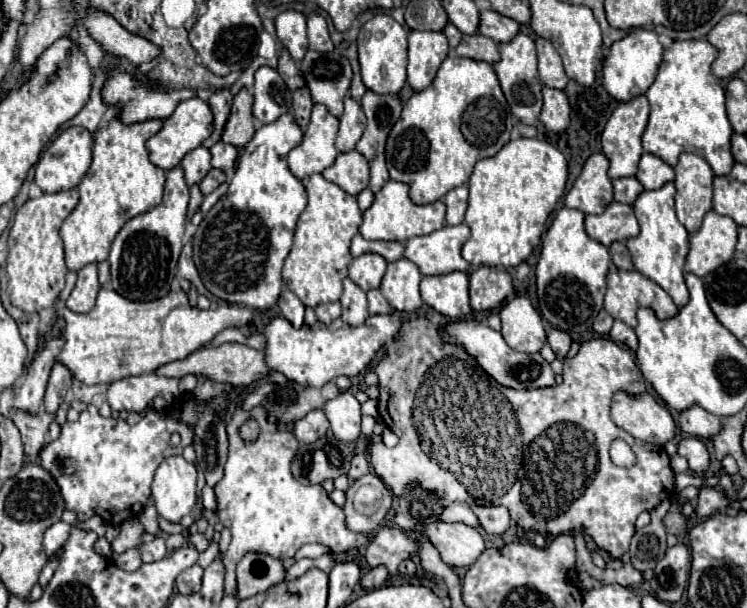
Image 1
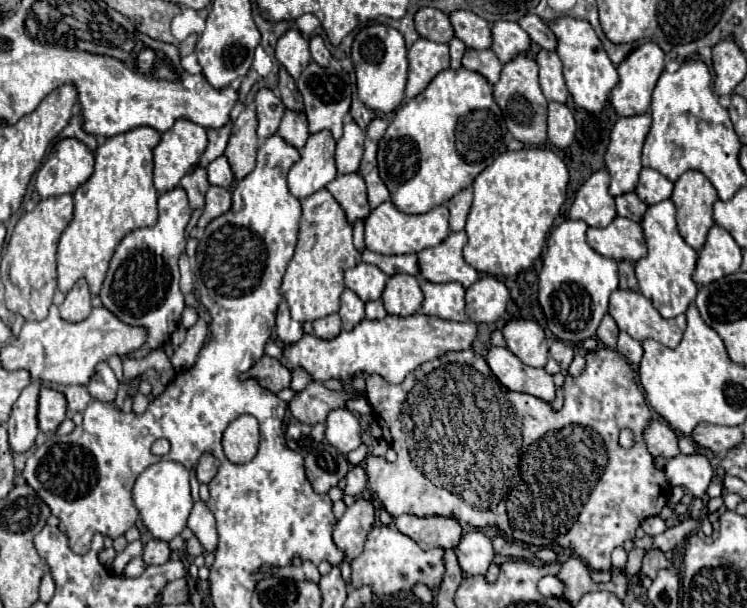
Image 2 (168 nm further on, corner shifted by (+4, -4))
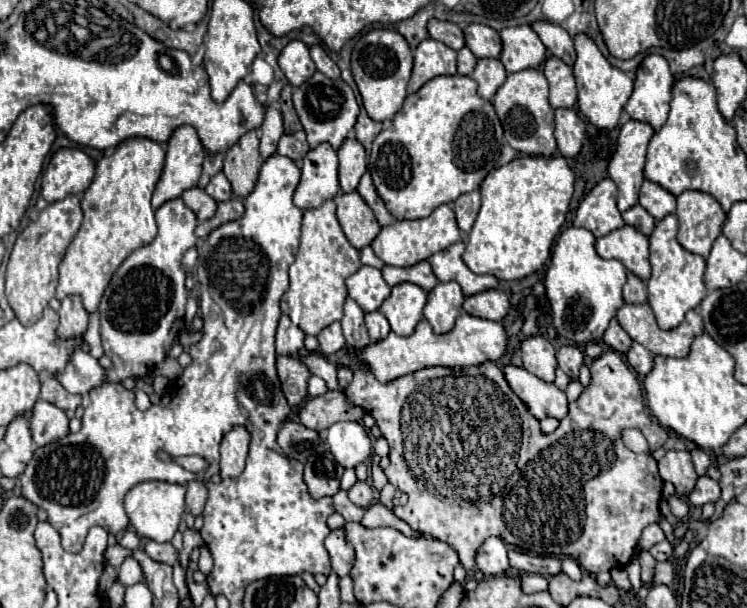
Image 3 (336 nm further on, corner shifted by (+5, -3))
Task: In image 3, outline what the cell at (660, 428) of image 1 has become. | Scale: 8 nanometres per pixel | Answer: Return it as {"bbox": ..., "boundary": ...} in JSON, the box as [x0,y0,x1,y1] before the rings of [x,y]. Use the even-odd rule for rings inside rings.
{"bbox":[658,450,698,496],"boundary":[[[668,450],[662,460],[658,460],[662,480],[668,480],[676,486],[676,494],[684,496],[694,488],[698,474],[692,466],[692,456],[688,450]]]}

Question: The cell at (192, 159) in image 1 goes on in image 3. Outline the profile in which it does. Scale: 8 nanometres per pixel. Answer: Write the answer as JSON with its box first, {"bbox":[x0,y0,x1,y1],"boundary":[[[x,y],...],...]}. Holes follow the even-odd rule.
{"bbox":[182,186,216,220],"boundary":[[[194,186],[190,190],[186,190],[182,194],[184,204],[198,216],[198,220],[208,220],[210,216],[214,216],[214,208],[216,208],[216,200],[212,196],[206,194],[206,190]]]}

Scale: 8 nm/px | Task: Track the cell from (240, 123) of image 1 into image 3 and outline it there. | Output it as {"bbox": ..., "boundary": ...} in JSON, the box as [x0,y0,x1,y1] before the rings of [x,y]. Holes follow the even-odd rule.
{"bbox":[224,130,262,198],"boundary":[[[250,130],[230,146],[224,156],[224,174],[232,184],[234,196],[246,198],[252,192],[260,164],[262,156],[258,152],[258,134],[256,130]]]}

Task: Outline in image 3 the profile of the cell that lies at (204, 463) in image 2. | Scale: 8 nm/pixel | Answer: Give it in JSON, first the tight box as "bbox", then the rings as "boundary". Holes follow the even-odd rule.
{"bbox":[186,480,208,516],"boundary":[[[192,480],[192,482],[186,484],[186,488],[188,488],[188,492],[186,492],[186,508],[188,508],[194,516],[202,514],[204,504],[206,504],[206,498],[208,498],[208,494],[206,494],[206,484],[200,482],[200,480]]]}

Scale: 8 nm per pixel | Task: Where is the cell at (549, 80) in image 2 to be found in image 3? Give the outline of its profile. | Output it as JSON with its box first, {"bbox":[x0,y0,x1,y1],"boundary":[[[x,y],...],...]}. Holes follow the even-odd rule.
{"bbox":[542,56,576,108],"boundary":[[[556,56],[546,58],[542,72],[550,84],[550,106],[552,108],[572,108],[576,102],[576,82],[570,72],[570,66],[566,66]]]}

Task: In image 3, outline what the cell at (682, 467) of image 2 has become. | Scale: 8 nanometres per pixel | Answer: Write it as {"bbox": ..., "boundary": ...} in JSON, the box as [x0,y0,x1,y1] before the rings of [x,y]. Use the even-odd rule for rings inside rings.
{"bbox":[688,476,720,506],"boundary":[[[698,476],[694,488],[688,492],[688,502],[694,506],[702,506],[706,502],[716,502],[720,496],[718,482],[710,476]]]}

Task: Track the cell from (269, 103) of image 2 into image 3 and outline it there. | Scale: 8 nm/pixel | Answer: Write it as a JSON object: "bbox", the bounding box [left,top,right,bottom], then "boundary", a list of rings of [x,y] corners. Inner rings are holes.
{"bbox":[258,106,284,158],"boundary":[[[266,106],[266,118],[264,118],[258,132],[260,132],[260,154],[262,154],[262,158],[266,158],[266,156],[276,152],[278,140],[280,140],[282,132],[284,132],[282,114],[276,108]]]}

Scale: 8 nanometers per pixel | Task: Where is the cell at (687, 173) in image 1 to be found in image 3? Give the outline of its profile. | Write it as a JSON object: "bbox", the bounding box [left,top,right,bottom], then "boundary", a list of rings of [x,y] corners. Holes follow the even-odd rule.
{"bbox":[678,190,724,258],"boundary":[[[684,190],[678,196],[678,242],[694,254],[706,258],[712,242],[722,232],[724,210],[712,194],[700,190]]]}

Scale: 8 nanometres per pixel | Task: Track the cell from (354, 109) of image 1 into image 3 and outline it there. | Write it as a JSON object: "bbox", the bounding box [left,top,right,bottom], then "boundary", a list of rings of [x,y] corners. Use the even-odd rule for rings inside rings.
{"bbox":[338,138,366,192],"boundary":[[[346,138],[346,142],[338,150],[338,172],[340,172],[340,188],[342,192],[352,192],[358,186],[362,172],[366,170],[366,152],[364,146],[356,138]]]}

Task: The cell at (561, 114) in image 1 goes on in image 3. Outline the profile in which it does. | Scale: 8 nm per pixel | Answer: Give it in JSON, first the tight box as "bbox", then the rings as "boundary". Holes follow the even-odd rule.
{"bbox":[554,108,584,156],"boundary":[[[558,108],[556,112],[556,128],[554,136],[558,142],[558,152],[562,156],[576,156],[584,142],[584,120],[578,116],[576,110],[570,108]]]}

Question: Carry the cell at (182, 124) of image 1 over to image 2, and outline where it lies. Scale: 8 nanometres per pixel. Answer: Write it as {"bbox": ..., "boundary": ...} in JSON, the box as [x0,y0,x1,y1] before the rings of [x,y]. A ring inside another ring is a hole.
{"bbox":[153,119,207,195],"boundary":[[[177,119],[175,125],[161,135],[161,143],[153,149],[153,161],[155,161],[153,173],[155,173],[155,189],[157,189],[157,193],[161,195],[165,191],[171,191],[171,189],[179,187],[179,181],[197,167],[205,147],[207,147],[205,129],[201,125],[189,121],[189,119]]]}

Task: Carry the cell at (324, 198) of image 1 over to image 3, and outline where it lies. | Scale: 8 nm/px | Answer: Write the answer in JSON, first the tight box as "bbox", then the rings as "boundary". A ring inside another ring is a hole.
{"bbox":[280,200,360,336],"boundary":[[[326,200],[322,206],[306,210],[300,248],[294,264],[290,266],[290,286],[280,302],[282,312],[288,314],[290,320],[306,334],[316,336],[322,328],[342,318],[342,306],[348,296],[344,280],[360,266],[360,252],[348,242],[336,220],[336,204]]]}

